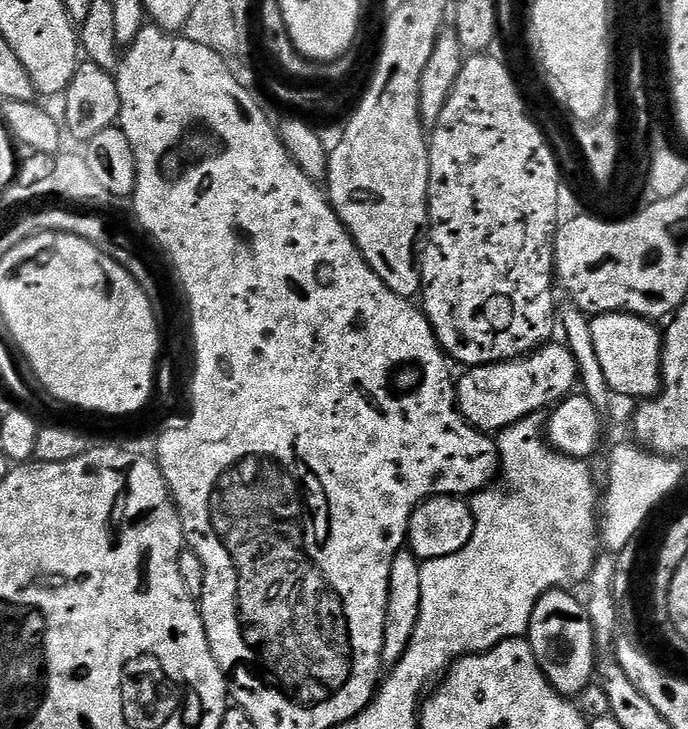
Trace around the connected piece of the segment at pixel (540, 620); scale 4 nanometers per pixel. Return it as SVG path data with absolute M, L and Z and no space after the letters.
M550 588L538 598L532 611L526 633L528 645L534 650L538 666L546 678L563 696L576 695L594 680L594 667L598 662L595 634L592 632L588 609L564 588Z

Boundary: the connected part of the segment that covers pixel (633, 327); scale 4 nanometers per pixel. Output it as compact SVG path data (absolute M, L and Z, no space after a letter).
M604 312L601 316L592 316L591 322L598 363L602 365L602 374L606 374L606 382L613 393L617 397L655 396L662 383L661 329L653 321L632 316L629 312Z

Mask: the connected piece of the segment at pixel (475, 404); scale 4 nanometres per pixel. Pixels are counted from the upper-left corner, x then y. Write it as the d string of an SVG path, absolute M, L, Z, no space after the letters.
M549 342L518 360L472 366L465 372L461 380L459 377L455 381L456 405L462 418L485 434L498 434L522 418L543 413L544 407L555 406L565 396L573 395L578 384L576 360L560 342Z

